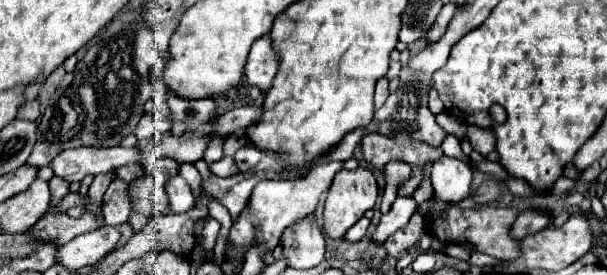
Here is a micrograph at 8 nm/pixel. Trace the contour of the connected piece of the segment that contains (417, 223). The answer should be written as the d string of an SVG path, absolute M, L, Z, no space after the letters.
M414 212L412 218L408 220L408 224L406 224L404 228L400 228L398 232L394 232L394 234L386 240L384 248L386 248L386 252L388 252L390 256L398 258L400 254L408 252L408 250L420 240L422 234L424 234L424 218L422 218L420 212Z

